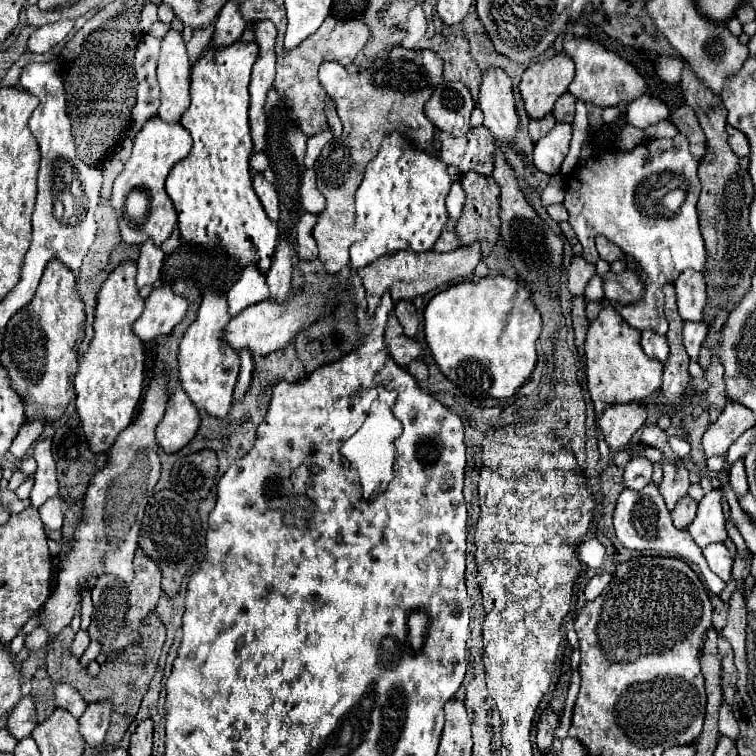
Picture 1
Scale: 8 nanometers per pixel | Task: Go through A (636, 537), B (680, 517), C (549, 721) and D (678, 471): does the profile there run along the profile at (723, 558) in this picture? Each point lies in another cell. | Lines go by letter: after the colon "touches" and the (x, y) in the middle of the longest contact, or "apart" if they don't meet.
A: touches (709, 567)
B: apart
C: apart
D: apart

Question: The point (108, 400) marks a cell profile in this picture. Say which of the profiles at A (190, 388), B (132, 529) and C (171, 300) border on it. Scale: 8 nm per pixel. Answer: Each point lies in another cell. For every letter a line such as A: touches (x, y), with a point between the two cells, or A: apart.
A: apart
B: touches (123, 428)
C: touches (135, 320)

